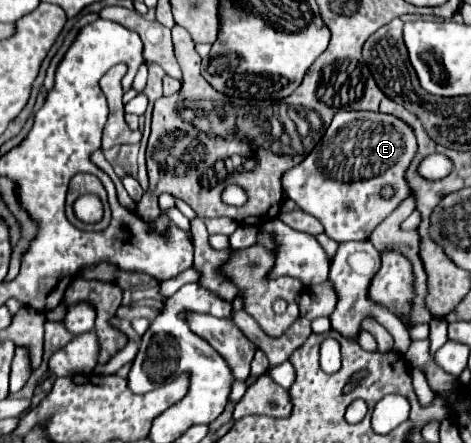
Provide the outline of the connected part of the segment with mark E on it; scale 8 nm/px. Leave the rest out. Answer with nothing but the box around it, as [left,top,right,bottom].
[282,111,416,243]

